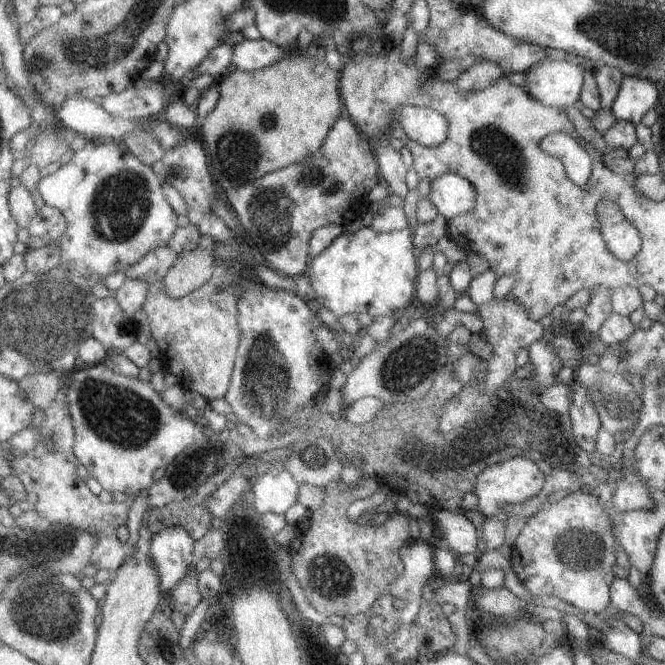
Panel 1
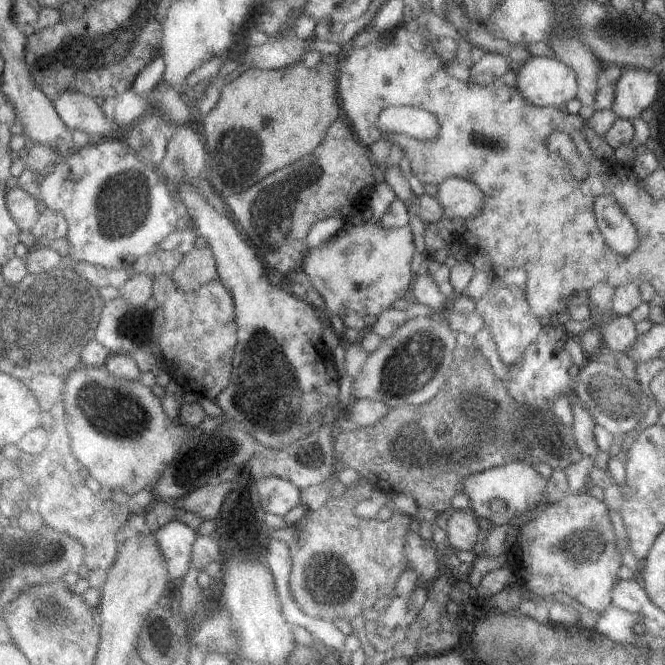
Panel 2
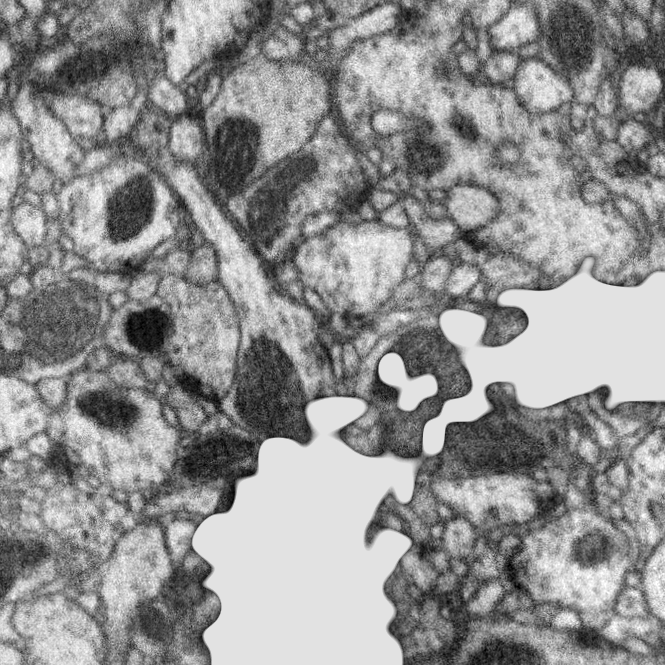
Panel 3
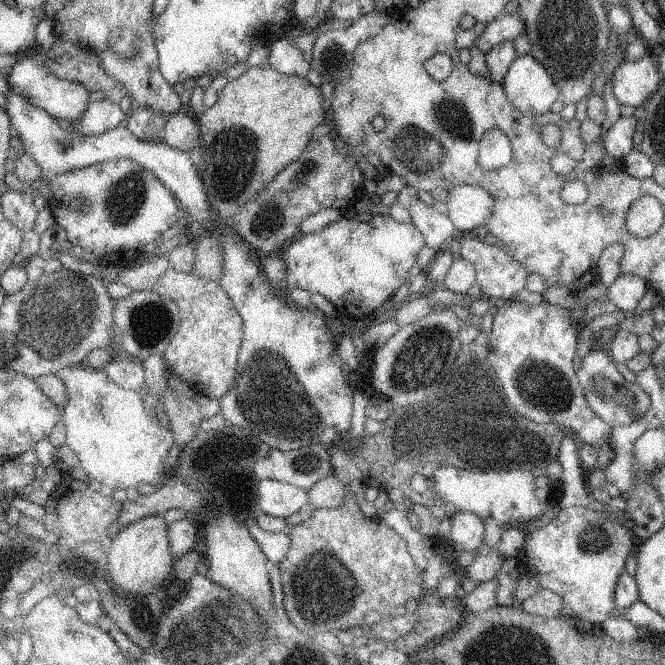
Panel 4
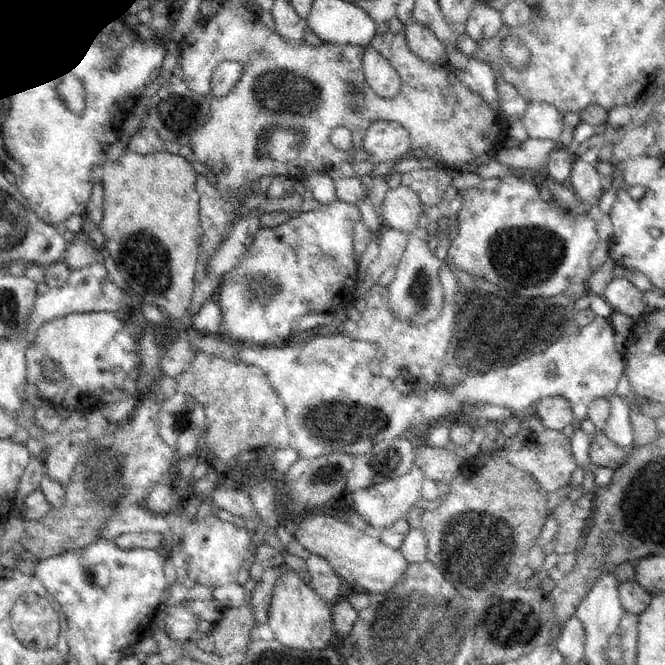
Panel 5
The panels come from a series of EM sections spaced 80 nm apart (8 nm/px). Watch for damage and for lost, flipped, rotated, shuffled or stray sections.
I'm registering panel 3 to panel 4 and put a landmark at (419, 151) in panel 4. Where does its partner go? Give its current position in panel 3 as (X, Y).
(420, 155)

